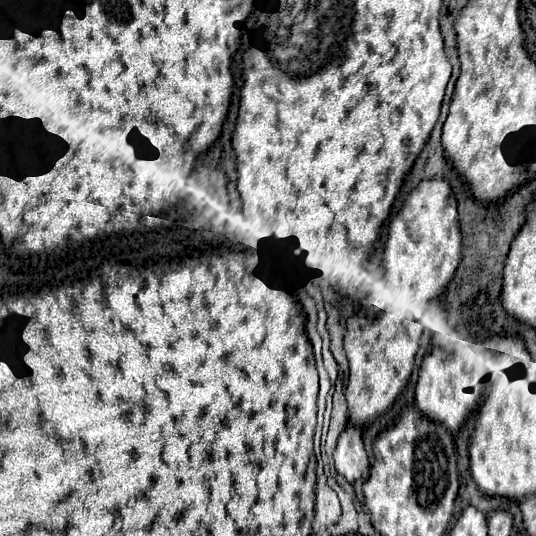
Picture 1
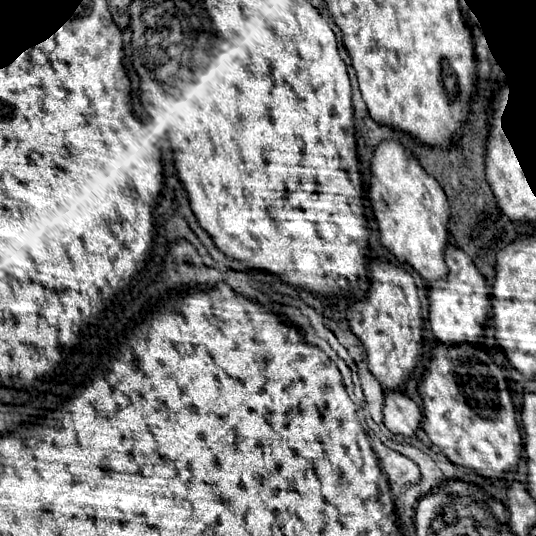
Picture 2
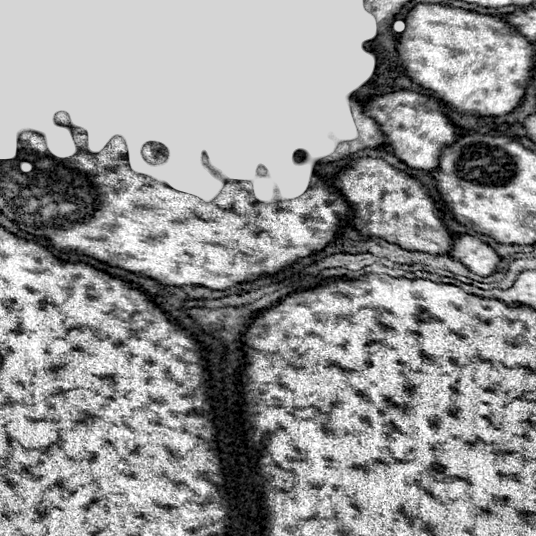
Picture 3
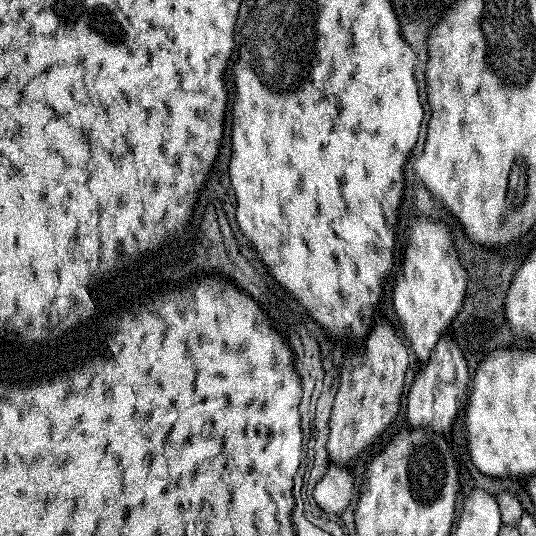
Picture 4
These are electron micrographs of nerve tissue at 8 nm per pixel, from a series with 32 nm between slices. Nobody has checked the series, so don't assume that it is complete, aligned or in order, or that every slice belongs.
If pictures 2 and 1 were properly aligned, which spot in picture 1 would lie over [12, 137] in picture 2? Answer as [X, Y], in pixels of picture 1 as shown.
[120, 42]

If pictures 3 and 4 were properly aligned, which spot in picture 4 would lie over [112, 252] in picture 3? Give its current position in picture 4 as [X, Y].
[243, 118]

